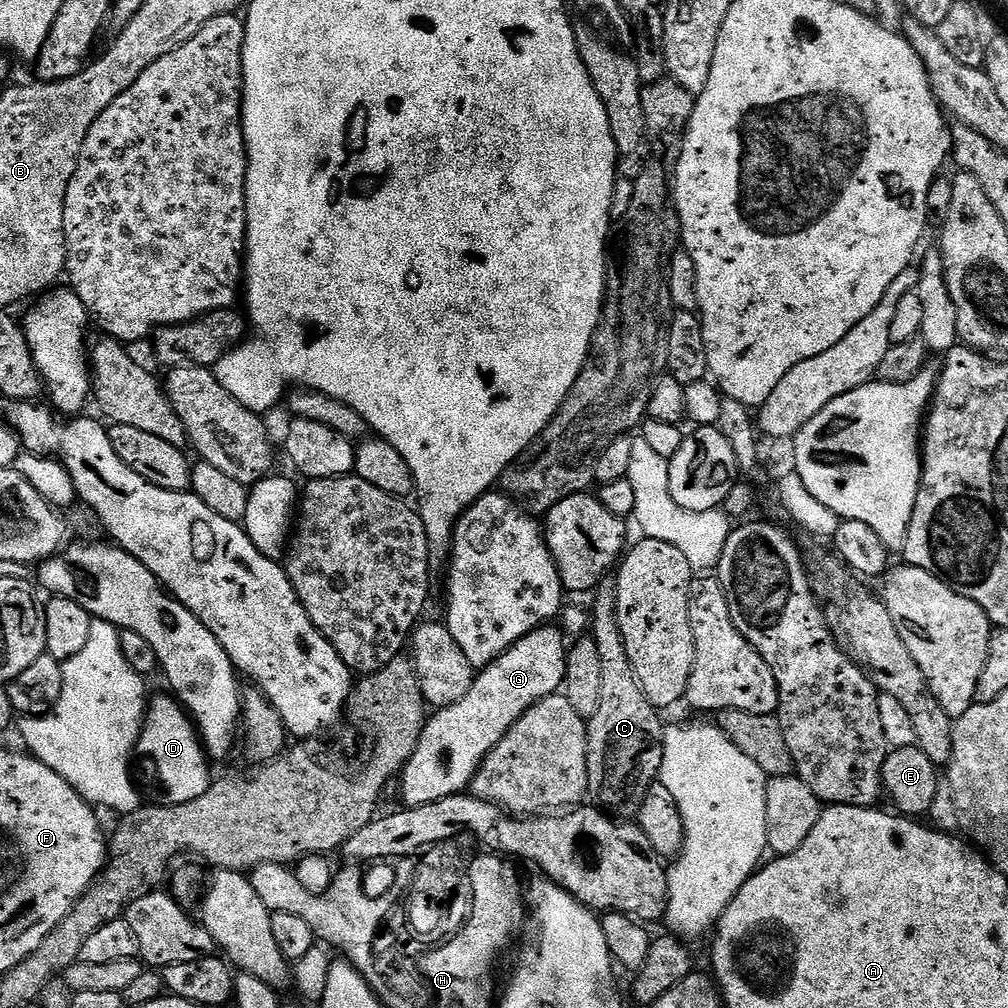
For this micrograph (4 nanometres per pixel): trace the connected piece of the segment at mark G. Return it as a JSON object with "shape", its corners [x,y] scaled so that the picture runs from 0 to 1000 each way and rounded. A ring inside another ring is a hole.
{"shape":[[[552,621],[532,623],[522,629],[522,633],[506,641],[506,645],[502,645],[490,657],[471,668],[466,685],[462,685],[459,692],[441,702],[432,703],[422,713],[419,732],[415,732],[415,740],[395,774],[397,790],[401,793],[400,801],[414,802],[420,798],[435,796],[438,792],[457,789],[467,779],[472,765],[476,763],[486,744],[490,744],[490,740],[498,736],[510,716],[518,712],[518,708],[522,708],[526,700],[530,700],[538,692],[553,689],[559,684],[564,640],[562,638],[561,628],[555,622],[548,622]]]}

